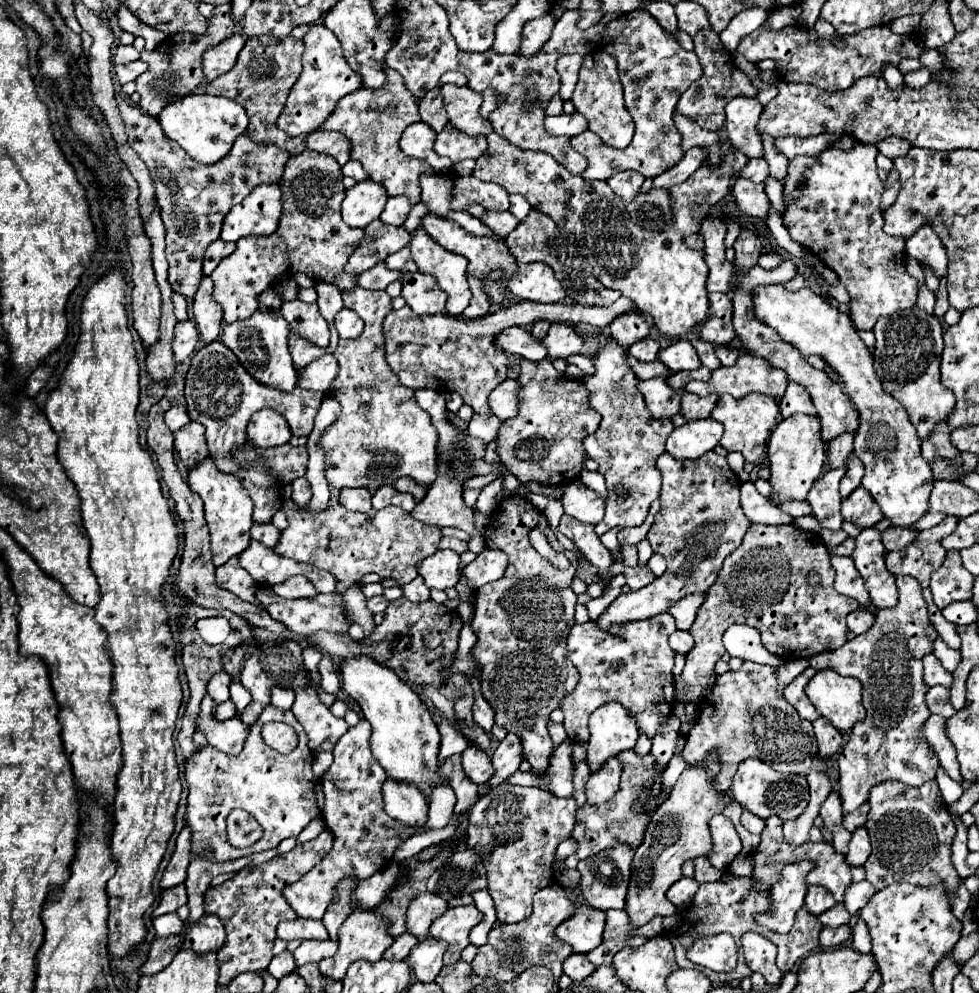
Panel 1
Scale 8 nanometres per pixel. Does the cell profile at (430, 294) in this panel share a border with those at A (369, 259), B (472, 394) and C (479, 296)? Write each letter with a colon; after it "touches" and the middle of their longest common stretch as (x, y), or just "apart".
A: apart
B: touches (421, 314)
C: apart

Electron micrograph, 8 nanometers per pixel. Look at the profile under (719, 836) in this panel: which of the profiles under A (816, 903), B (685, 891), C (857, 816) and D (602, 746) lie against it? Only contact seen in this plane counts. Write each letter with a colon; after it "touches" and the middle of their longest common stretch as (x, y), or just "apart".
A: apart
B: apart
C: apart
D: apart

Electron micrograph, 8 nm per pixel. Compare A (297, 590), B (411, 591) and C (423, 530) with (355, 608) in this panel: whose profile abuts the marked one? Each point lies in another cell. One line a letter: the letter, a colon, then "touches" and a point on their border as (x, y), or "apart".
A: apart
B: apart
C: touches (350, 587)

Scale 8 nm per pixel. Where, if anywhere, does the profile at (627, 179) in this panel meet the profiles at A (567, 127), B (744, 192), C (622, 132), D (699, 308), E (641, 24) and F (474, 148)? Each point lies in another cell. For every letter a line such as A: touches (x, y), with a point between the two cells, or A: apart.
A: apart
B: apart
C: apart
D: touches (615, 193)
E: touches (627, 170)
F: apart

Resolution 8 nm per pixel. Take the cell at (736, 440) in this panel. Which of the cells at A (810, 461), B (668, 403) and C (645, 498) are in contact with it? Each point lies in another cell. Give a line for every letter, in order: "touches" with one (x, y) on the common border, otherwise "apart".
A: touches (768, 439)
B: apart
C: apart

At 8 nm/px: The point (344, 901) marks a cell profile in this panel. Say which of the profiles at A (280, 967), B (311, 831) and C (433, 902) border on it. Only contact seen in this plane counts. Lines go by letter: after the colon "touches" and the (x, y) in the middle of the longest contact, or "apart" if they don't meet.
A: apart
B: apart
C: apart

